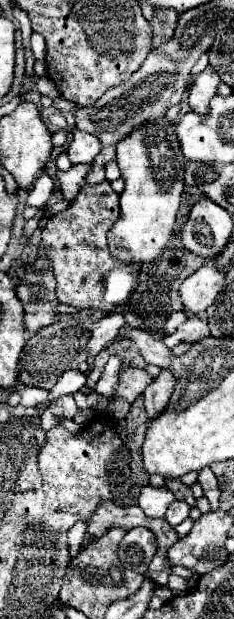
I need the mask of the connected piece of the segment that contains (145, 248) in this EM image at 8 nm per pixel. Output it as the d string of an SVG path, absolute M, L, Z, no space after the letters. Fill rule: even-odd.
M167 117L153 119L143 123L143 127L133 129L125 139L117 143L117 163L121 169L121 177L125 181L125 191L121 193L121 217L109 231L109 249L111 253L123 263L137 263L145 265L149 261L157 261L157 257L165 251L167 241L173 235L175 215L181 203L183 193L183 173L185 173L185 159L179 147L179 139L175 133L175 123Z

